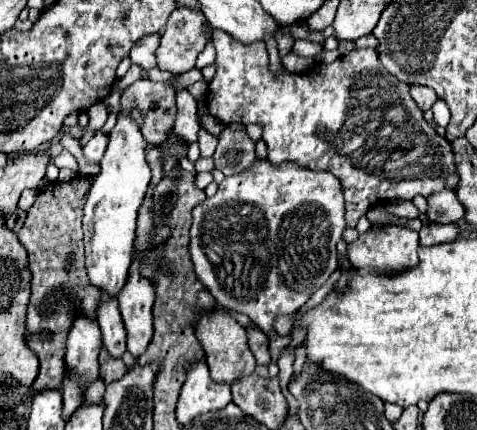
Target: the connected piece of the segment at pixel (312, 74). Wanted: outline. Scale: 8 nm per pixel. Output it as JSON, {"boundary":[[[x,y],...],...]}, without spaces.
{"boundary":[[[214,30],[212,34],[212,42],[214,42],[214,48],[216,48],[216,74],[214,78],[210,80],[208,84],[208,110],[214,118],[218,118],[222,124],[232,124],[232,122],[238,122],[242,120],[244,124],[262,124],[264,132],[262,132],[262,138],[268,146],[268,160],[272,164],[280,164],[284,160],[294,160],[296,164],[302,164],[304,168],[312,168],[312,170],[328,170],[332,172],[336,178],[340,178],[342,182],[342,190],[344,190],[344,200],[346,200],[346,224],[348,226],[356,226],[358,218],[366,214],[366,210],[374,204],[380,204],[380,202],[390,202],[390,200],[412,200],[416,194],[422,194],[422,196],[432,196],[434,192],[440,192],[442,188],[450,188],[450,190],[456,190],[458,188],[458,168],[456,168],[456,162],[454,162],[454,150],[452,150],[452,144],[440,136],[422,116],[422,110],[416,108],[414,100],[410,98],[410,86],[400,82],[396,76],[392,76],[390,72],[386,72],[386,68],[382,66],[380,58],[378,58],[378,52],[368,48],[368,50],[352,50],[350,54],[346,56],[340,56],[338,60],[334,60],[332,64],[326,64],[322,68],[312,68],[304,74],[290,74],[290,72],[284,72],[282,76],[272,76],[269,70],[269,54],[266,48],[265,42],[254,42],[250,48],[246,48],[244,44],[238,44],[234,42],[234,38],[222,30]]]}

